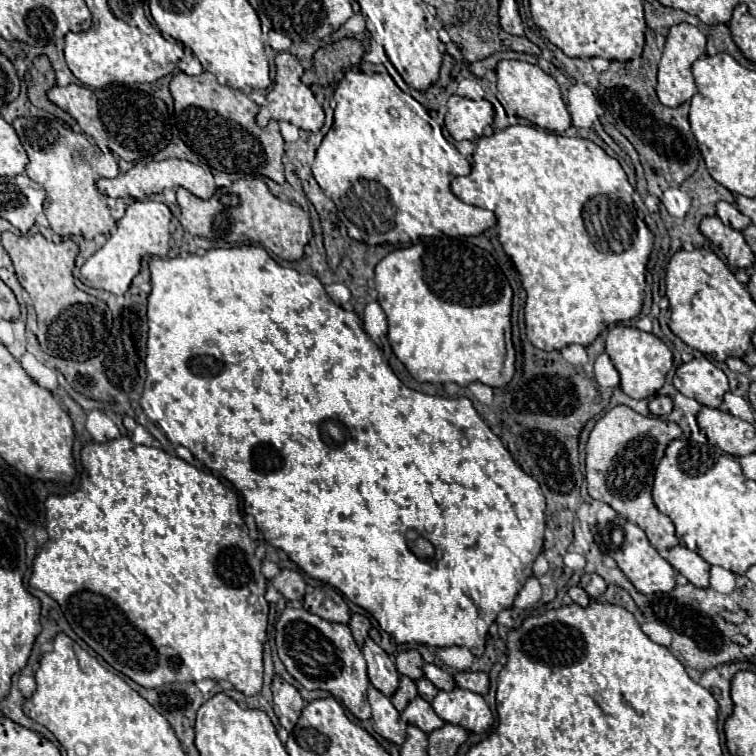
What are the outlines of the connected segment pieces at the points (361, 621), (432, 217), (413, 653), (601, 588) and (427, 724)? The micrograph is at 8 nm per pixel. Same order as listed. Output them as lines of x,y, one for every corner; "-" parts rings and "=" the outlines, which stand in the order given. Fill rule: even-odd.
353,614
351,616
351,620
349,620
349,628
351,628
351,632
353,632
353,638
355,638
355,642
359,644
359,646
363,646
363,640
365,640
365,636
367,636
367,632
369,632
369,618
367,616
363,616
363,614
=
345,72
337,84
335,102
335,122
317,148
311,170
325,196
337,206
353,240
369,246
403,244
439,234
479,236
495,226
493,212
469,206
451,192
451,180
471,172
469,160
389,74
=
405,650
405,652
399,652
397,658
395,658
395,664
397,664
397,670
399,674
403,676
409,676
411,680
419,680
423,676
423,658
417,650
=
583,574
581,576
581,588
589,594
589,598
597,600
605,592
607,584
599,574
=
417,696
415,700
411,700
407,704
407,708
401,712
401,718
407,722
407,724
413,724
417,728
421,728
425,734
431,734
433,730
441,728
445,722
433,712
431,704
425,702
421,696

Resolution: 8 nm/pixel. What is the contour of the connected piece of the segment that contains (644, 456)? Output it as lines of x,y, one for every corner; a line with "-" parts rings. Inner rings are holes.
615,406
603,418
597,420
595,428
589,434
587,442
587,490
589,496
609,504
617,514
637,524
649,538
649,542
659,550
669,550
679,544
675,528
669,516
661,514
651,500
653,474
667,444
675,438
681,438
683,430
679,424
657,418
643,416
629,406

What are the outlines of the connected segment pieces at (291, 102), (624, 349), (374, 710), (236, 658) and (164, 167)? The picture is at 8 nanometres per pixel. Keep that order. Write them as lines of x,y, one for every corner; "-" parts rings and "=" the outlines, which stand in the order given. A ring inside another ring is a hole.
283,52
283,54
275,56
275,66
277,66
275,84
273,84
273,90
267,94
267,106
263,106
257,114
257,124
267,126
269,120
285,120
285,122
295,124
301,130
319,132
325,122
325,114
323,114
323,108
317,102
317,98
313,96
313,92
301,82
303,66
299,64
299,58
291,52
=
633,326
611,328
609,334
607,334
605,350
607,350
613,366
617,368
617,372
621,376
621,386
619,388
635,400
649,398
657,390
661,390
661,386
665,384
665,376
673,366
673,354
667,348
667,344
661,338
657,338
655,334
641,332
=
369,688
369,704
371,704
371,720
373,730
389,740
391,744
405,742
407,724
399,718
399,712
391,704
391,698
381,694
377,688
=
129,436
105,444
87,444
81,450
83,474
81,486
73,494
49,496
47,506
47,534
49,540
37,554
33,562
33,576
29,580
31,588
37,588
51,596
63,610
67,622
75,634
89,644
109,666
123,672
133,682
145,688
157,688
169,682
199,682
199,680
227,680
245,696
255,696
263,686
263,646
267,636
267,612
269,604
265,600
267,580
261,574
261,560
255,556
255,542
249,538
249,528
239,514
237,494
223,486
211,472
203,472
175,454
167,454
155,446
139,446
=
146,156
137,161
133,168
125,174
119,174
117,178
109,180
109,178
99,178
97,180
97,188
105,194
105,196
111,196
111,198
127,198
127,192
131,198
135,200
141,200
143,194
145,196
153,196
153,194
159,194
163,192
165,188
185,188
189,190
191,194
199,196
199,198
211,198
217,190
215,186
215,180
213,180
213,174
209,172
209,168
202,167
189,160
179,160
179,158
169,158
169,160
156,161
152,156

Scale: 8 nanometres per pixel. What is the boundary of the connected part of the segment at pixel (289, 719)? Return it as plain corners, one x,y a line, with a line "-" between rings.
281,676
273,678
273,700
275,700
275,716
279,718
281,726
291,732
299,720
301,708
305,706
303,698
299,698
299,692
285,682

